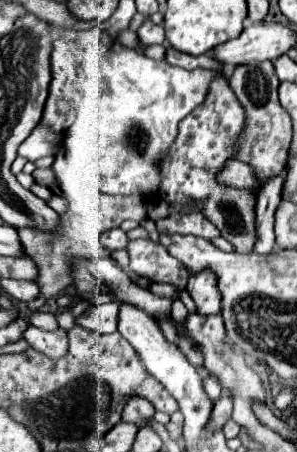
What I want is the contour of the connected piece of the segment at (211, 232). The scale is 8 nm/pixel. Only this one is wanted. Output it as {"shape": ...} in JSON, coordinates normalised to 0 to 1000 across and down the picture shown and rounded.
{"shape":[[[646,469],[646,473],[572,473],[545,487],[525,491],[525,504],[539,518],[653,518],[694,531],[714,531],[727,522],[741,522],[741,509],[727,509],[727,500],[714,500],[714,491],[700,491],[700,482],[687,482],[687,473],[673,469]]]}

